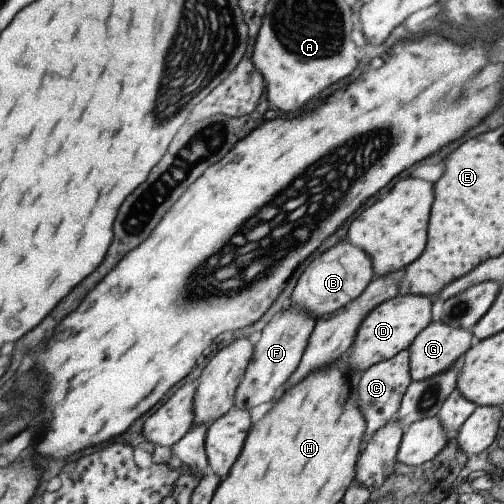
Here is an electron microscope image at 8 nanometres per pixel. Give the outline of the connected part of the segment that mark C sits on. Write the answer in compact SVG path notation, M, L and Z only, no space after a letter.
M408 349L400 350L395 356L371 365L356 377L355 400L366 422L366 430L362 436L363 444L361 444L361 448L365 446L365 442L372 437L372 434L378 428L381 428L390 420L394 420L401 397L411 382L408 369L408 356Z

